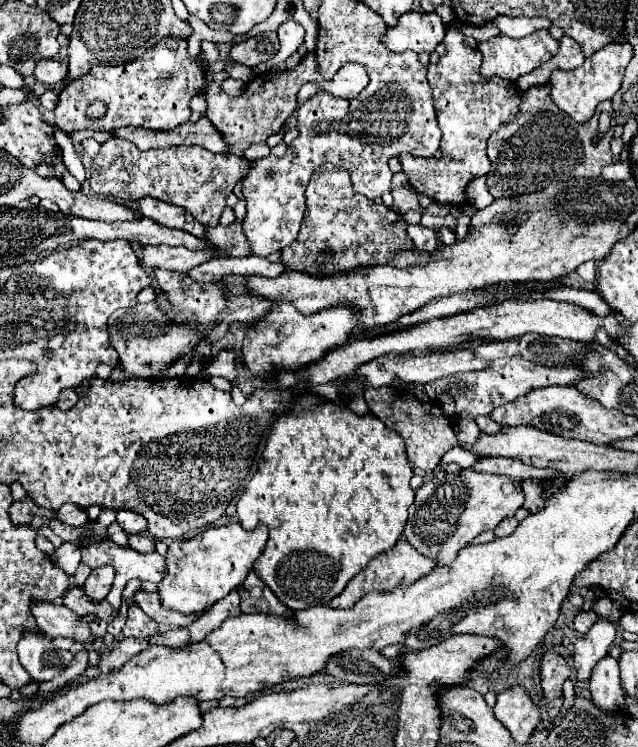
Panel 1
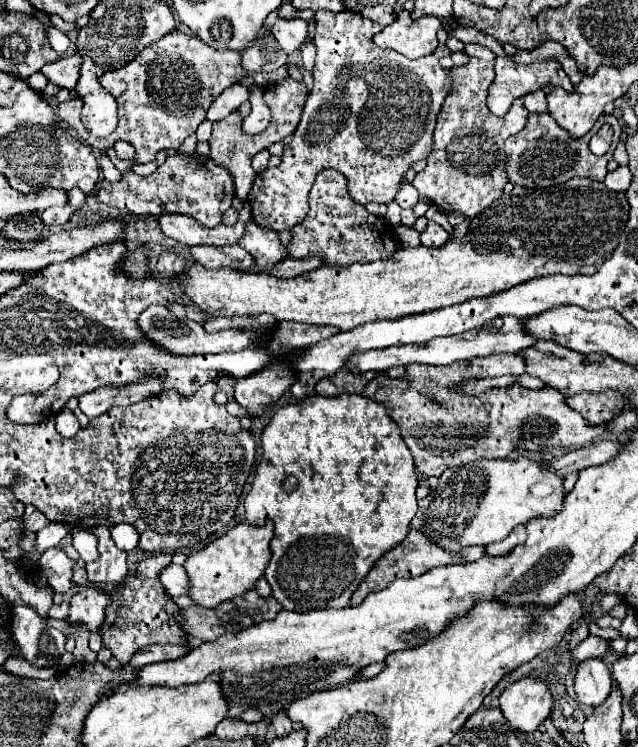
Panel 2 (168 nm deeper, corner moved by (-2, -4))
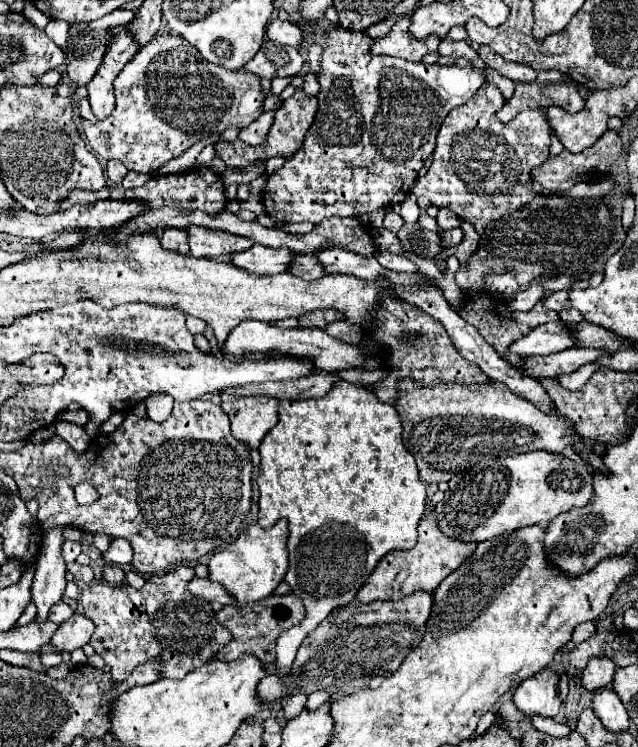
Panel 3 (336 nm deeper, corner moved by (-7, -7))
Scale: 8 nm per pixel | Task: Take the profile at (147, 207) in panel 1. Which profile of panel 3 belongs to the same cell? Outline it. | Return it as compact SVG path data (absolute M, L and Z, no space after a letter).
M187 226L189 250L193 256L219 256L219 254L233 254L251 248L255 242L223 230L211 230L203 226Z

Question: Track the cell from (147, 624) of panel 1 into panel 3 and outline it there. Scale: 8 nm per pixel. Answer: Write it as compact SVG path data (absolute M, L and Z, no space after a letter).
M177 566L173 572L149 576L145 586L139 590L130 586L113 588L111 584L103 582L103 584L91 584L81 592L83 614L91 618L97 626L95 636L91 638L91 646L95 648L97 654L101 654L101 658L111 668L111 676L115 682L127 680L129 674L139 664L147 662L149 658L155 658L155 654L163 658L163 670L161 670L163 676L183 678L191 670L205 664L211 656L217 654L219 648L223 648L231 640L231 634L215 620L215 612L211 604L199 600L197 596L187 594L187 580L191 580L191 576L195 576L191 566Z

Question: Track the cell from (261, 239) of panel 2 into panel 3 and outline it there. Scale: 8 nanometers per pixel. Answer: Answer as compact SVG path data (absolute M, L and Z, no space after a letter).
M291 254L289 272L303 280L319 280L319 276L325 274L323 268L319 268L319 264L315 264L315 258L307 256L307 254Z

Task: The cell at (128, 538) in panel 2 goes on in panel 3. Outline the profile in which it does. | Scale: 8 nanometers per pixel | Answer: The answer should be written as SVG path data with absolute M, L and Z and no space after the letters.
M115 538L111 548L103 554L103 560L107 564L129 564L133 560L133 548L125 538Z

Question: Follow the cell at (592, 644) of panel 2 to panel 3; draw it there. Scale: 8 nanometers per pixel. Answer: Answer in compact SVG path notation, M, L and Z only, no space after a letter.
M601 654L601 656L593 656L587 666L583 668L581 672L581 680L583 680L583 686L587 690L597 690L601 686L607 686L611 680L613 680L613 674L615 674L615 660L611 660L609 656Z

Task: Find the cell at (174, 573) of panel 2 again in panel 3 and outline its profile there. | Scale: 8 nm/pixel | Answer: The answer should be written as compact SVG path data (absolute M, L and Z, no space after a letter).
M191 578L189 584L187 584L187 590L197 596L197 598L203 598L207 602L221 602L223 606L225 604L231 604L231 600L227 600L227 592L223 592L223 588L219 588L219 584L207 580L207 578Z

